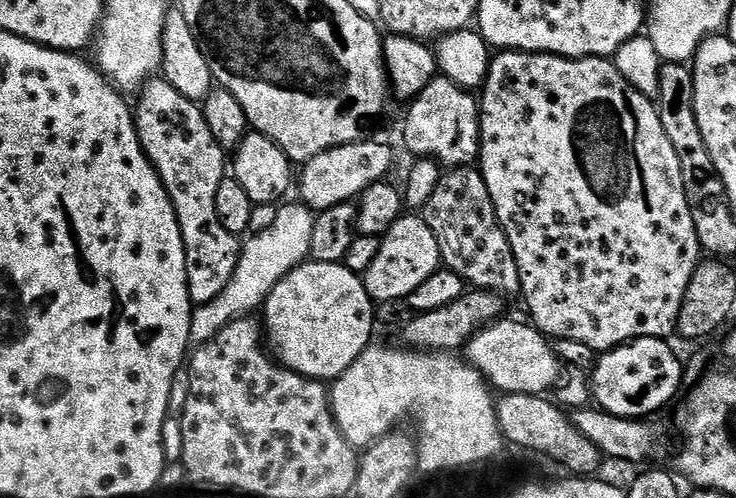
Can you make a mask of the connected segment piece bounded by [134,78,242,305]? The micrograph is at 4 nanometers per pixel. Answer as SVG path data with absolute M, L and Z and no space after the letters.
M153 78L140 89L140 101L134 104L134 119L136 133L140 139L142 150L148 156L148 161L156 168L160 175L162 186L166 186L166 194L174 206L174 214L178 218L178 226L182 234L182 242L186 250L186 274L188 275L188 289L193 305L205 304L226 287L226 282L234 274L240 257L241 241L230 230L222 230L222 222L218 222L218 210L214 210L214 198L218 194L218 186L226 175L226 150L218 146L214 134L210 134L210 126L206 126L204 109L199 103L186 94L178 94L174 86L163 78Z

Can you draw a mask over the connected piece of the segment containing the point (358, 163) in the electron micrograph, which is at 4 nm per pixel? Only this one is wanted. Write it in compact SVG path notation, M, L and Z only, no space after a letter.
M371 138L356 140L346 146L338 146L310 158L307 164L303 165L298 172L298 192L300 188L299 199L312 209L313 213L322 210L330 210L330 206L338 206L347 200L356 200L370 186L381 183L384 176L392 168L392 148L388 144L375 144Z

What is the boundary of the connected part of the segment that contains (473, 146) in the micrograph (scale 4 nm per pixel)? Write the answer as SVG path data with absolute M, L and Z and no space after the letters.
M444 76L435 80L416 95L407 105L408 117L404 120L404 144L413 152L413 157L436 161L445 169L467 168L475 165L480 158L480 106L477 97L469 89L460 88Z

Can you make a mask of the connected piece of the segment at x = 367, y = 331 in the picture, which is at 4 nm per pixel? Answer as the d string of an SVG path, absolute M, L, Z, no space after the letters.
M312 260L298 265L290 275L282 278L282 282L278 282L278 286L274 286L274 290L270 290L268 301L262 309L262 328L271 355L283 367L312 380L331 382L337 380L373 343L375 310L374 301L370 294L366 294L366 286L357 273L349 270L343 262L327 264Z

